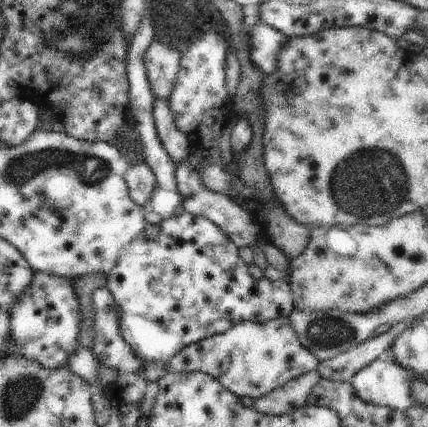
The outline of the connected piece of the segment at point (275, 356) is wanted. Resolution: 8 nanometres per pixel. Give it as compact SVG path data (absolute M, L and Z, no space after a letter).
M283 316L265 323L241 321L227 333L205 337L203 341L180 350L165 369L166 373L207 373L235 396L257 400L294 378L317 370L319 363L319 359L299 342L289 316Z

